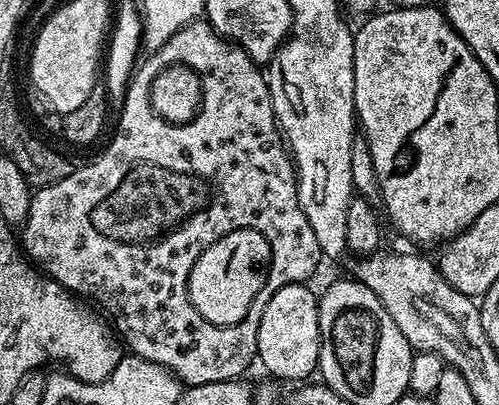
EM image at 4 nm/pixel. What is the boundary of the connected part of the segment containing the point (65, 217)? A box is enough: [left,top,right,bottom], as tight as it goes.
[19,19,323,386]

